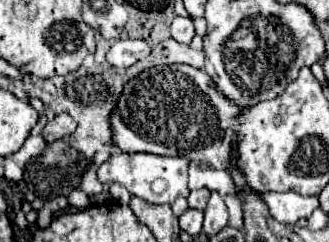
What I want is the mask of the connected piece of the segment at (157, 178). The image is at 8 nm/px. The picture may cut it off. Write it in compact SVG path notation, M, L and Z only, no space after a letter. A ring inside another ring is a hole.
M116 150L116 152L112 152L108 164L104 162L98 168L98 180L102 184L118 182L132 196L138 196L138 198L142 198L146 202L172 206L178 196L186 198L190 194L190 190L188 190L188 164L190 164L190 160L186 156L168 158L168 156L156 156L156 154L146 154L146 152L128 154L128 152Z

